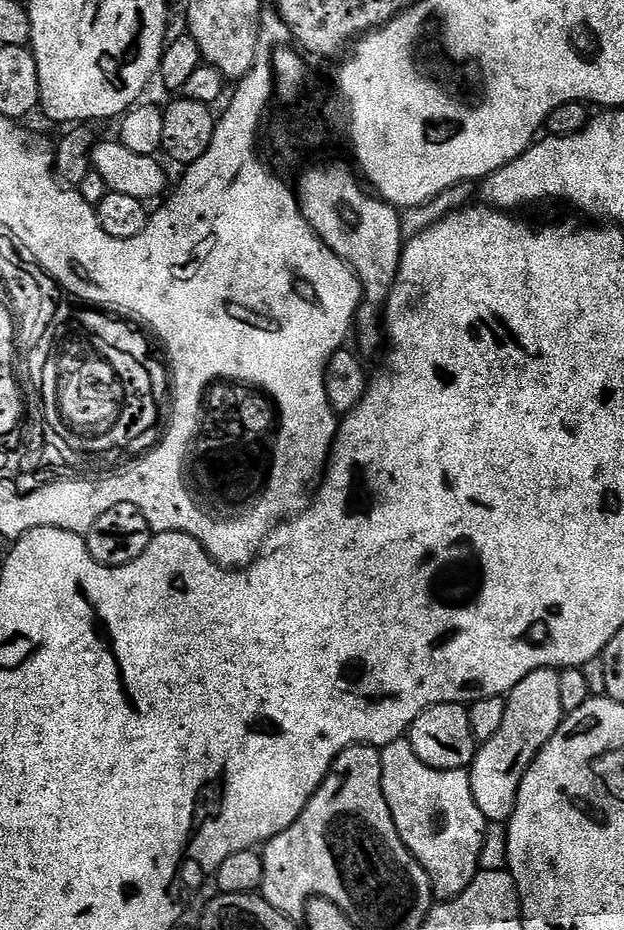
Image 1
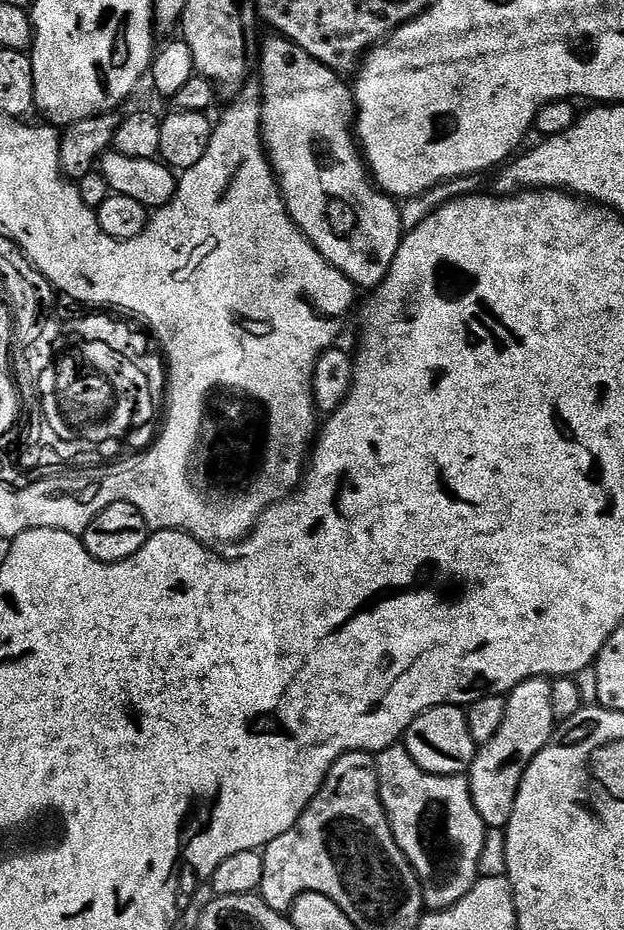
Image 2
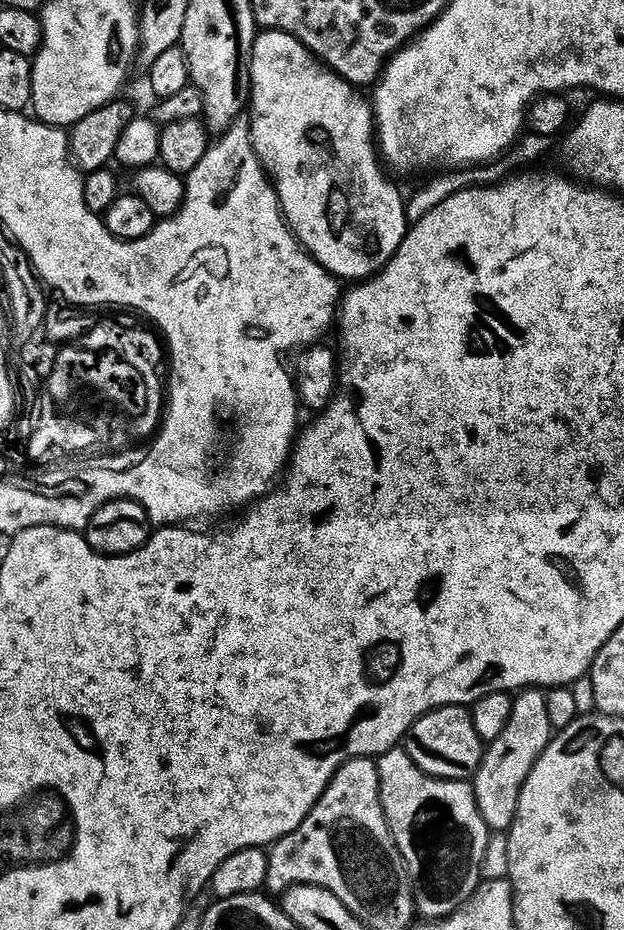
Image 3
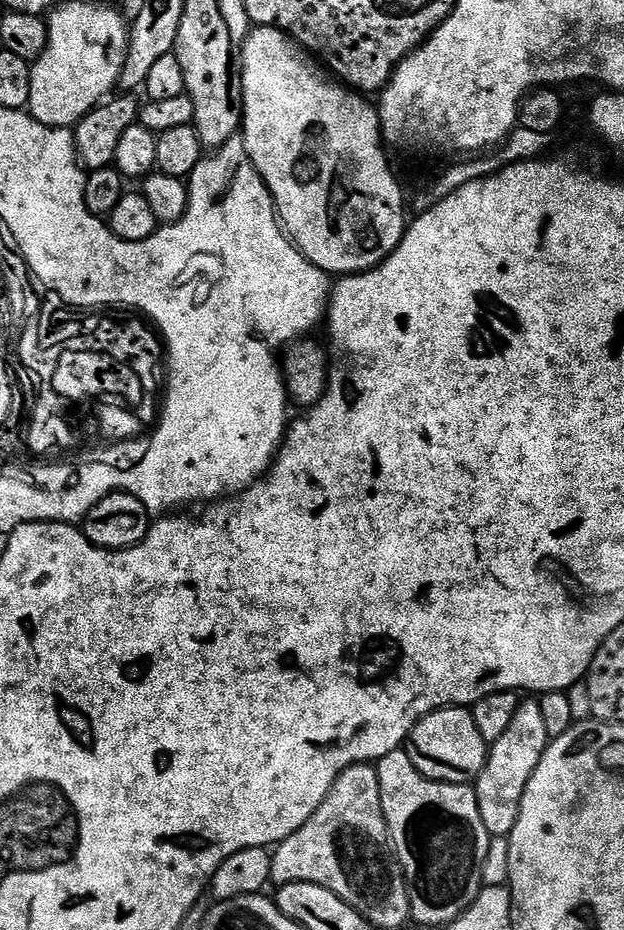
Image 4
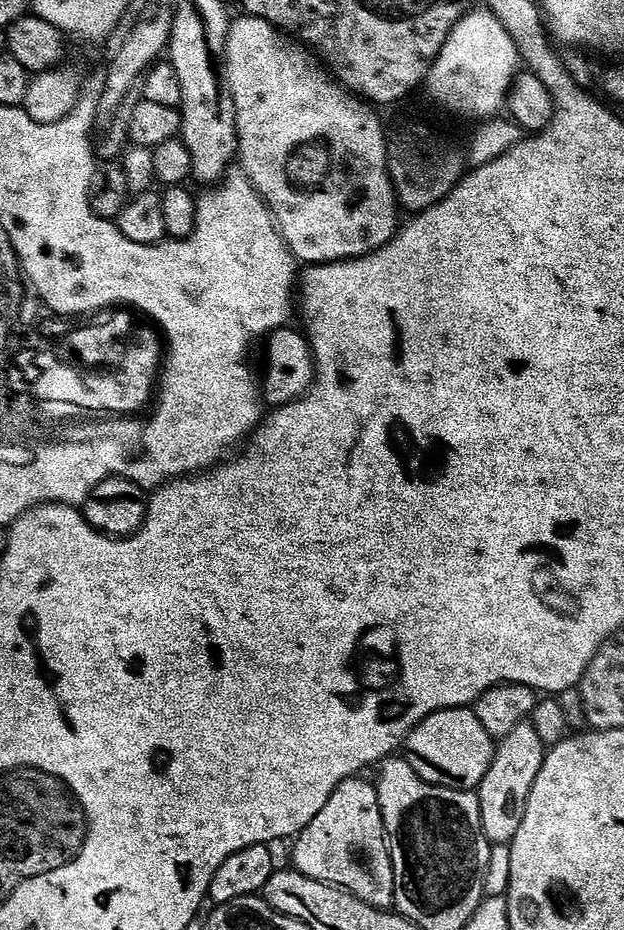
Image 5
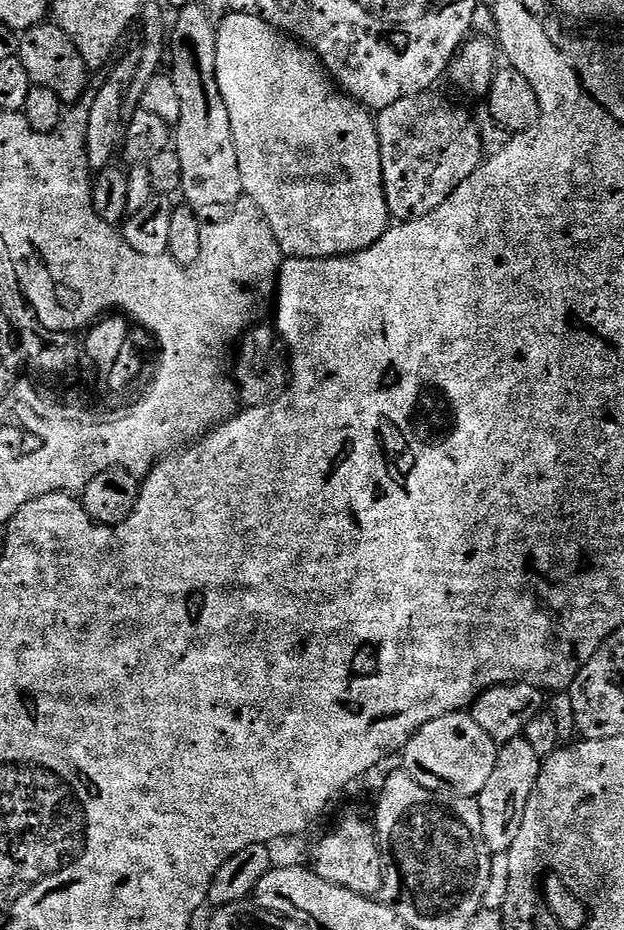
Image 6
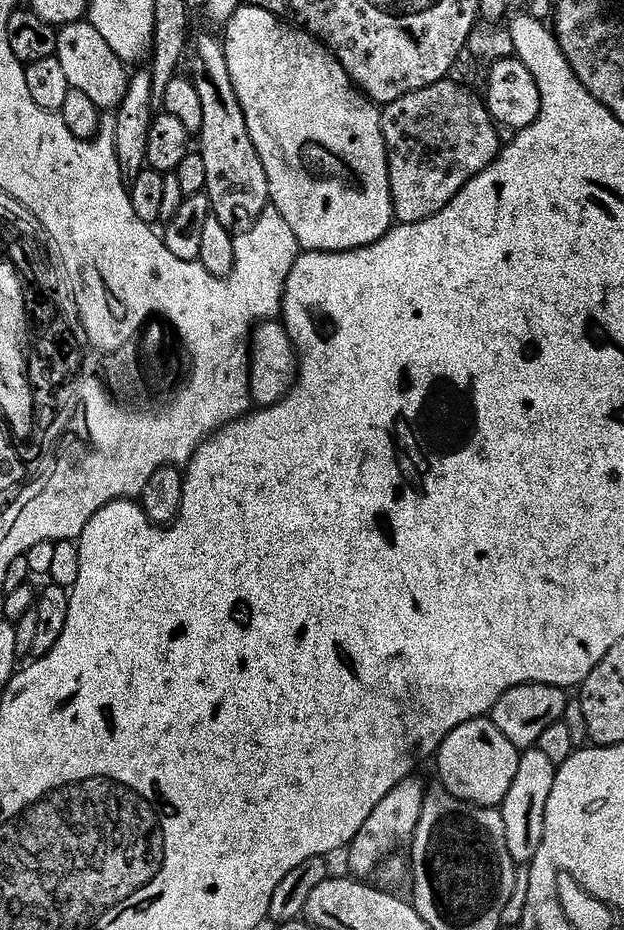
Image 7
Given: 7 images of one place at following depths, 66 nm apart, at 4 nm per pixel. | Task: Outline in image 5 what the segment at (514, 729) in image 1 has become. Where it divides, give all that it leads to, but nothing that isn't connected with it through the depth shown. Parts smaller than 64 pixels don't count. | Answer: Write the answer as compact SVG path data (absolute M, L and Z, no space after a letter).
M530 722L519 724L506 738L496 745L494 762L480 783L480 817L482 830L489 844L511 845L514 834L518 834L518 826L522 826L522 818L526 814L526 802L530 798L530 790L534 790L534 782L538 778L538 770L542 770L546 749Z

